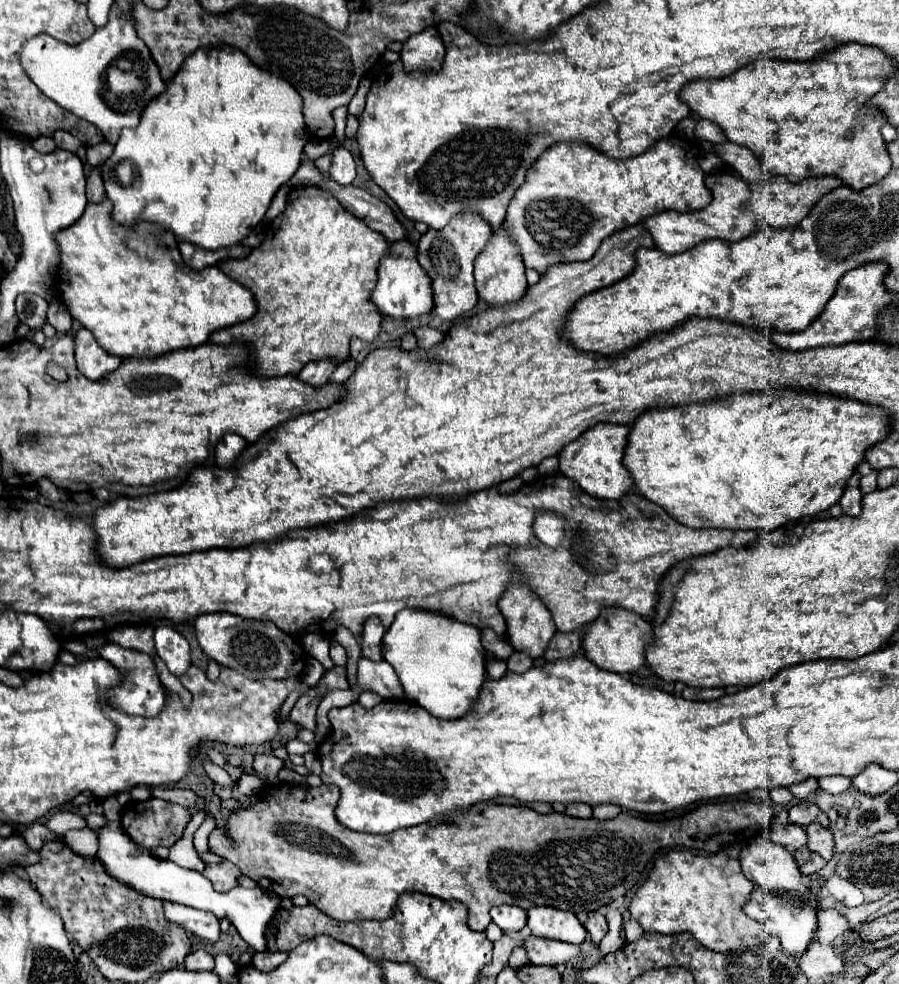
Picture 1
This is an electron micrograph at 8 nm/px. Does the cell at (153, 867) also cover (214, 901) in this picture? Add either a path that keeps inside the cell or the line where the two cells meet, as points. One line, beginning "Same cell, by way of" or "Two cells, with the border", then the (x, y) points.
Same cell, by way of (195, 893)

